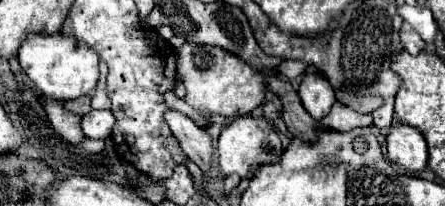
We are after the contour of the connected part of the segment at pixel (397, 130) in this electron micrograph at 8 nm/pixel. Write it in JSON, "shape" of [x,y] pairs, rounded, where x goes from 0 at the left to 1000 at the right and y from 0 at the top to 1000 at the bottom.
{"shape":[[[888,602],[870,660],[870,767],[919,835],[951,825],[964,767],[951,650],[924,612]]]}

